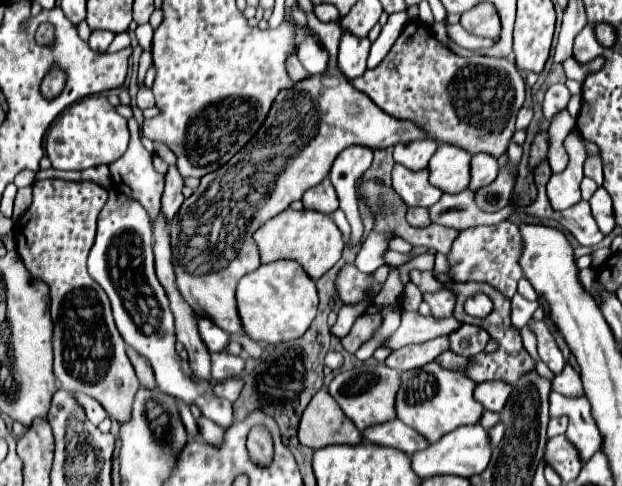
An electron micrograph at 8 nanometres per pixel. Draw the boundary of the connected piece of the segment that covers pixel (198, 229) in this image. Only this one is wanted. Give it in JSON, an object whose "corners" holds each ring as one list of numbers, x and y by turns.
{"corners":[[331,52,329,72,311,76,293,90,283,90,277,96,269,120,263,124,261,132,241,152,237,152,229,164,203,176,199,188,183,202,179,214,171,222,173,268,179,292,199,316,211,318,211,322,229,334,241,332,239,314,235,310,235,286,247,272,253,272,261,264,257,244,253,242,253,232,273,216,287,210,293,202,301,200,303,192,317,186,329,174,333,160,345,148,365,146,371,150,385,150,397,142,407,144,425,138,431,136,427,136,415,122,397,120,389,114,383,114,383,110,379,110,371,98,355,90,355,86,337,68,337,54]]}

